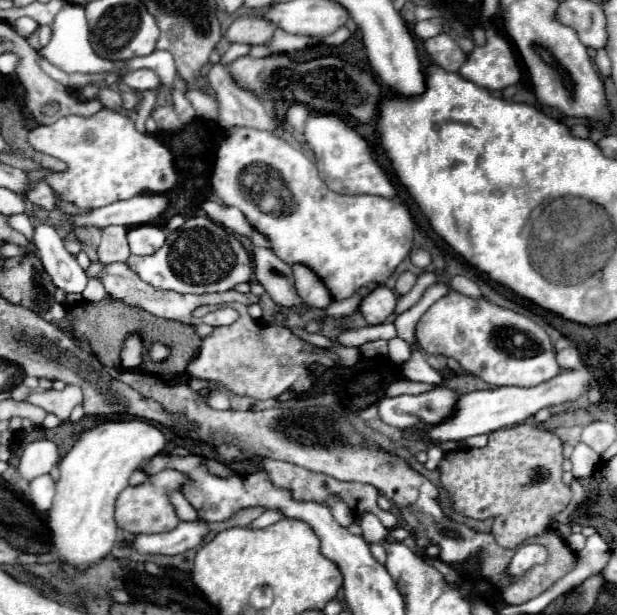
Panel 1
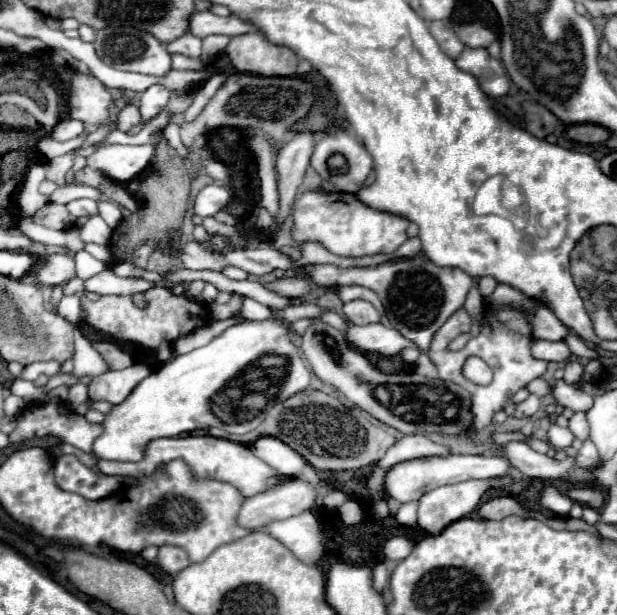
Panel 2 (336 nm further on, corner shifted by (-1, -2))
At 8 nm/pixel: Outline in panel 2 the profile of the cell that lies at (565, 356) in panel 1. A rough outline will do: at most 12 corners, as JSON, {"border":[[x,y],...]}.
{"border":[[576,360],[564,366],[564,382],[578,384],[584,366]]}

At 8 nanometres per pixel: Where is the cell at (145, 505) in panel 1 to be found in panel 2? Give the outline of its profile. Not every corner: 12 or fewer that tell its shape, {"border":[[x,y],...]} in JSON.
{"border":[[162,546],[158,566],[176,576],[188,564],[188,554],[178,546]]}

